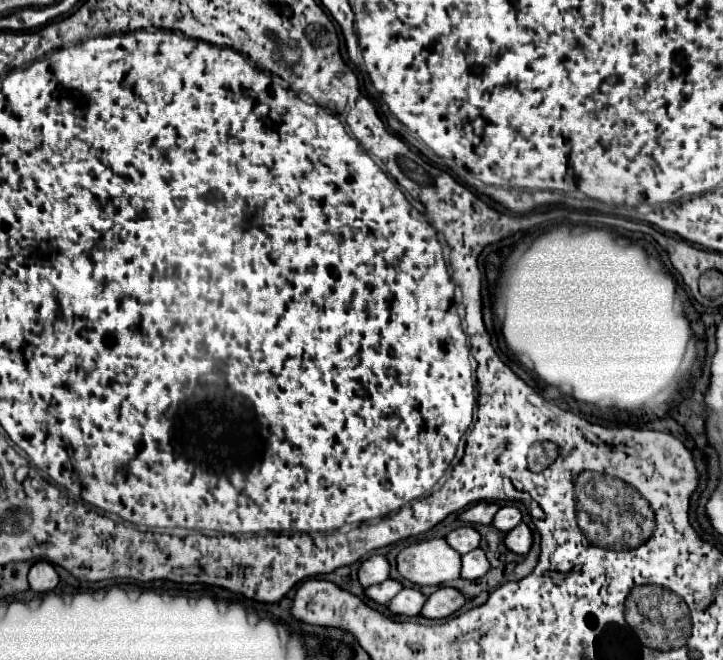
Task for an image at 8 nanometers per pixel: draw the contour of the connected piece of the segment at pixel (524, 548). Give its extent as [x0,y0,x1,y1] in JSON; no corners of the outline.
[505,523,533,555]

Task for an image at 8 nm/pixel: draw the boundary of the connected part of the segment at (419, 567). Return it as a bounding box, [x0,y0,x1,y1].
[397,539,461,585]

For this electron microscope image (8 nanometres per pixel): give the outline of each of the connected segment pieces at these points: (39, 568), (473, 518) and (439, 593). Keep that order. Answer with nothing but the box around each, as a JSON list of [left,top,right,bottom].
[[29,561,59,593],[459,501,499,525],[421,587,467,619]]

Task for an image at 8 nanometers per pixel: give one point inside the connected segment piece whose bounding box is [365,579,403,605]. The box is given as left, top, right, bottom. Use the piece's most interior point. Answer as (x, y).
(385, 591)

